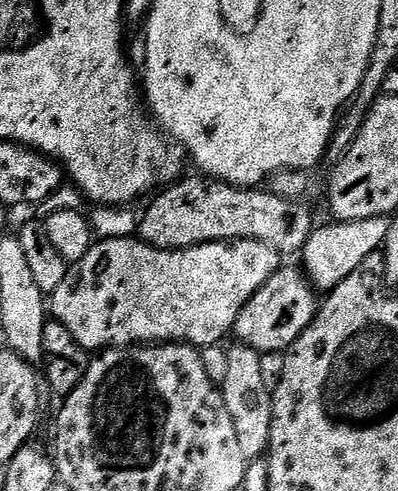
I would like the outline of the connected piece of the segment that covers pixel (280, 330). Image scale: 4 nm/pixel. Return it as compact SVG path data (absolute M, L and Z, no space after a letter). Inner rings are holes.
M281 266L266 284L263 284L246 302L242 314L238 314L234 336L239 343L250 346L261 354L284 352L312 324L318 311L318 292L299 267Z

